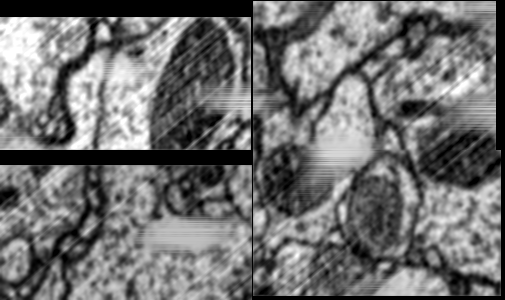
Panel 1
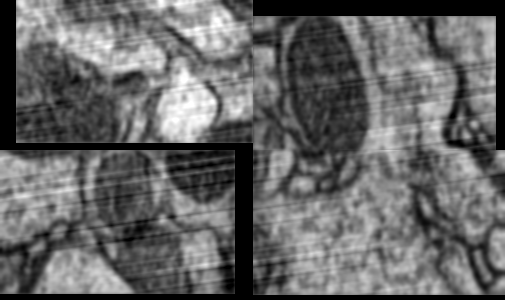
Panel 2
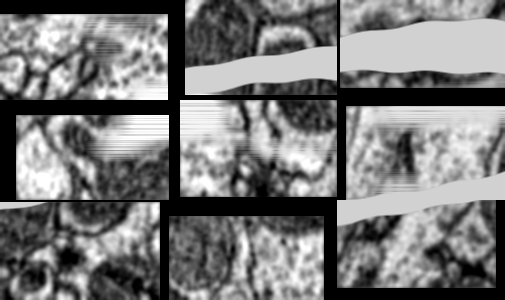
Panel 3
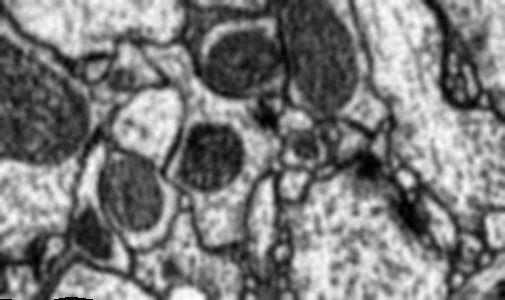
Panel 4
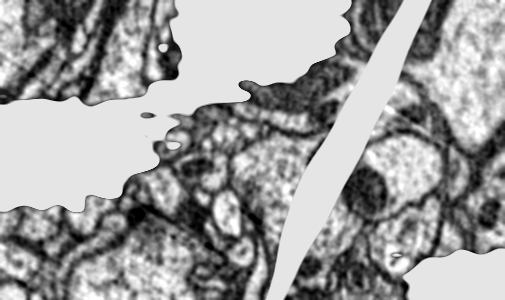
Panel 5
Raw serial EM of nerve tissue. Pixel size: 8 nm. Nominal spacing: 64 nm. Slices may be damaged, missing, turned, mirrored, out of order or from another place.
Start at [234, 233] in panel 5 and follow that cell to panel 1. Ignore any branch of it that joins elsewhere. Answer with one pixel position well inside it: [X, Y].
[219, 210]

